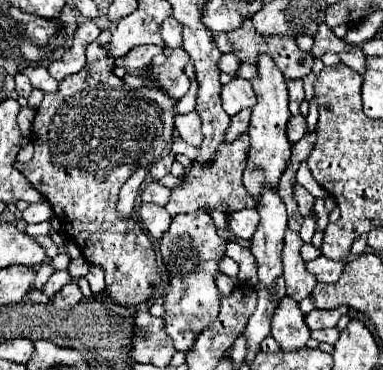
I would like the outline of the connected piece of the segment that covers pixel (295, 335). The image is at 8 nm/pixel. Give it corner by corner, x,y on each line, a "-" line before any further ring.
284,298
272,316
272,334
270,334
282,352
296,352
306,346
310,330
304,322
304,314
298,308
298,302

